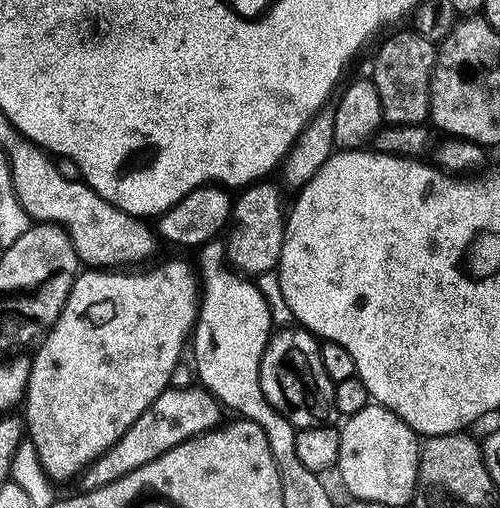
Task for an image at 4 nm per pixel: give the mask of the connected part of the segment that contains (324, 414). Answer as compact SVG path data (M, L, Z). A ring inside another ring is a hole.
M300 326L274 331L261 363L261 389L265 402L298 430L328 428L338 423L335 402L337 385L328 376L321 353L322 341Z

